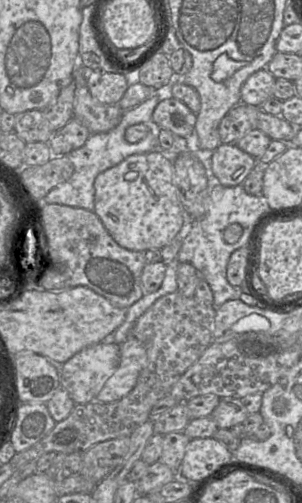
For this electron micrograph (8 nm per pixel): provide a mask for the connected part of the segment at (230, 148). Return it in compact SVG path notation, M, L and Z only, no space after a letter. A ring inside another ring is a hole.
M221 143L212 155L212 180L226 187L242 185L257 164L257 159L241 150L236 143Z

